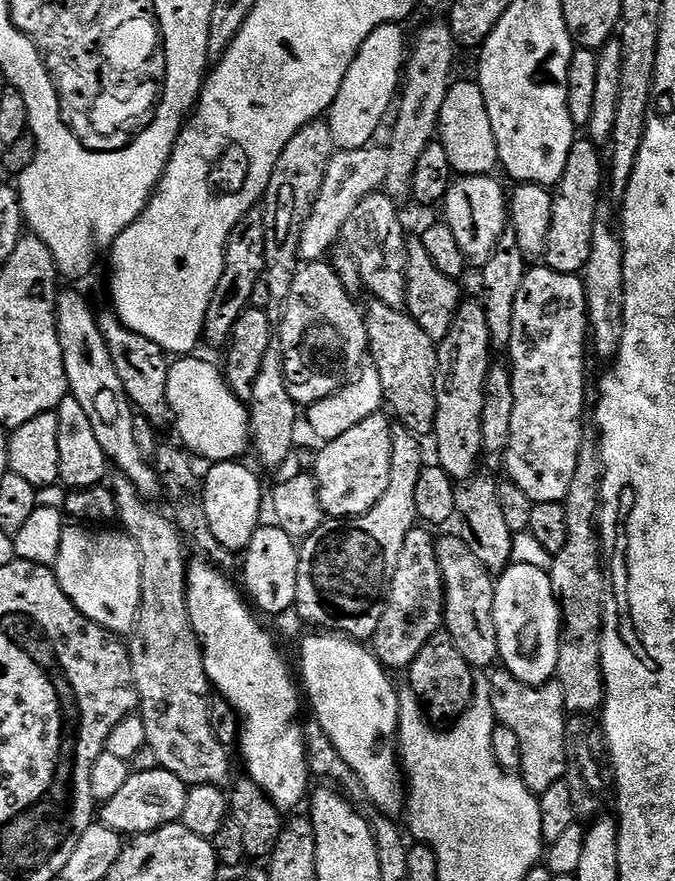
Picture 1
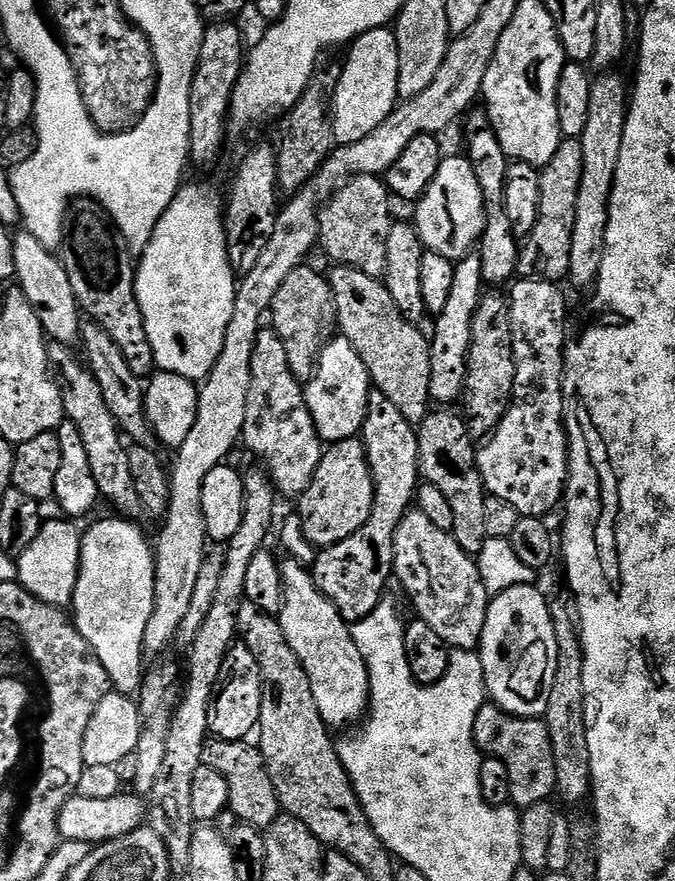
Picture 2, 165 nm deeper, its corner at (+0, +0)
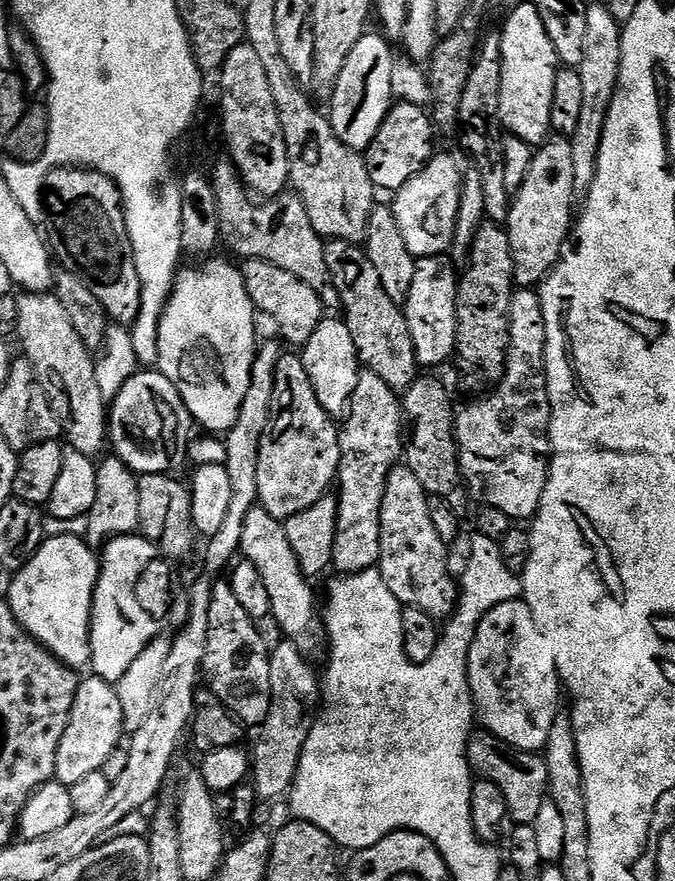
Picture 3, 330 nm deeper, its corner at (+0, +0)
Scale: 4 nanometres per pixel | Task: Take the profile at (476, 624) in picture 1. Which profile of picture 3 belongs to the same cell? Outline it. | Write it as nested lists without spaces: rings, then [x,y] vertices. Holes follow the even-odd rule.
[[[398,466],[390,474],[386,482],[386,494],[382,498],[382,514],[380,515],[382,534],[380,535],[380,563],[378,565],[382,578],[386,578],[386,586],[390,586],[390,594],[400,600],[401,605],[426,610],[438,622],[444,622],[455,612],[458,603],[458,580],[448,573],[449,545],[438,538],[438,530],[434,530],[434,522],[430,518],[430,493],[418,482],[414,470],[407,466]]]

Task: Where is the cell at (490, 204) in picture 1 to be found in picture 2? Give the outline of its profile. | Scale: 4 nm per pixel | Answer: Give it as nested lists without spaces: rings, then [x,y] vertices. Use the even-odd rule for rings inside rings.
[[[445,155],[438,166],[438,174],[434,174],[434,182],[430,182],[426,194],[415,205],[415,208],[414,227],[427,251],[437,252],[447,260],[455,262],[464,259],[479,245],[480,235],[484,232],[484,199],[482,198],[482,186],[478,186],[474,166],[470,166],[467,155]]]

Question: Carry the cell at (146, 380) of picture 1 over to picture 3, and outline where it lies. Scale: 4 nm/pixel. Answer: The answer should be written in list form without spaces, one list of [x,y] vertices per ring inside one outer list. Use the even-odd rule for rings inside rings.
[[[53,168],[44,179],[44,202],[47,215],[52,220],[50,248],[55,259],[65,269],[77,272],[90,286],[90,290],[108,311],[109,321],[118,326],[131,326],[140,314],[142,306],[142,282],[138,278],[138,266],[134,262],[134,246],[130,242],[128,223],[124,213],[124,199],[120,187],[109,176],[95,172],[93,168]]]

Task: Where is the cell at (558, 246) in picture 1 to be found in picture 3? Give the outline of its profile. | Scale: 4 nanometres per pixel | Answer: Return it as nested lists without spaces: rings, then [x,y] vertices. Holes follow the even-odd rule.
[[[549,138],[535,149],[530,170],[522,182],[522,186],[513,195],[508,210],[506,227],[510,238],[510,250],[516,267],[515,283],[521,289],[528,290],[544,283],[549,272],[560,262],[564,254],[564,246],[569,243],[570,233],[574,227],[574,211],[572,207],[578,204],[574,188],[574,150],[572,141],[568,138]]]

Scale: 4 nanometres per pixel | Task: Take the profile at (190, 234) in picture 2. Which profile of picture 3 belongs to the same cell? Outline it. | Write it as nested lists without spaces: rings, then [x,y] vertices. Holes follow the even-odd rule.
[[[208,258],[197,268],[181,267],[176,273],[176,283],[172,286],[172,296],[160,319],[158,330],[158,370],[170,378],[180,392],[186,410],[197,425],[208,432],[226,434],[238,422],[238,410],[246,390],[250,388],[250,374],[256,361],[258,339],[255,334],[257,307],[252,303],[252,295],[246,290],[244,273],[239,267],[224,260]]]

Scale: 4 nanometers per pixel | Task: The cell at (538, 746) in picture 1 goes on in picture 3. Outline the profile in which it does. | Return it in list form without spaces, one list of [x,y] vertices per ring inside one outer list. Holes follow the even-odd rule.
[[[487,730],[473,731],[468,738],[468,765],[477,777],[494,782],[502,790],[506,798],[508,815],[516,824],[533,824],[538,818],[538,810],[542,810],[545,800],[549,799],[548,771],[546,762],[540,752],[524,752],[521,748],[510,746],[504,740],[500,740],[493,732]]]

